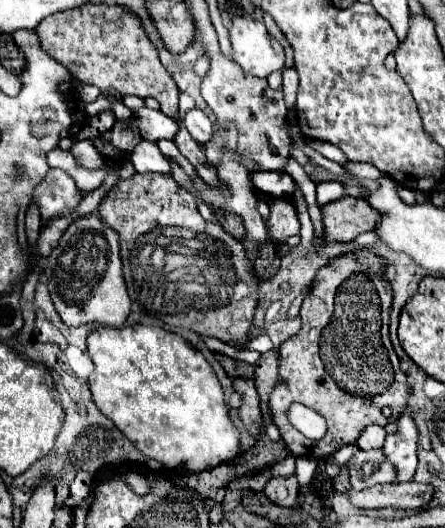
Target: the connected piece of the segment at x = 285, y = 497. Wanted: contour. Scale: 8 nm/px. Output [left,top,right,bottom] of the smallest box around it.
[267,477,299,507]

